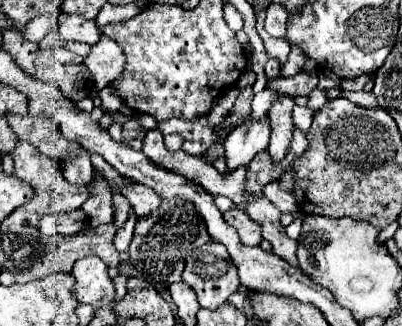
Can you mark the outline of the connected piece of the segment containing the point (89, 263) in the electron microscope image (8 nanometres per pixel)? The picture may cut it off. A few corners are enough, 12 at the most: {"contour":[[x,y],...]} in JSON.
{"contour":[[98,256],[74,264],[74,298],[96,310],[114,302],[108,266]]}

